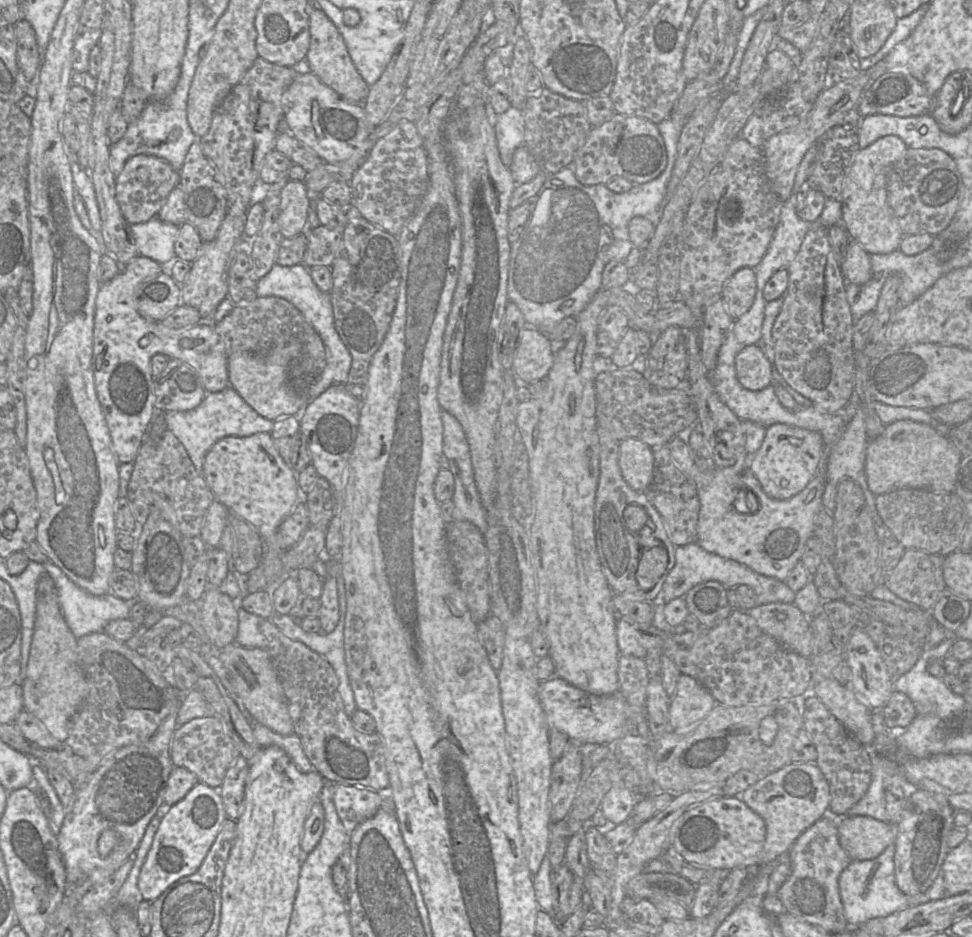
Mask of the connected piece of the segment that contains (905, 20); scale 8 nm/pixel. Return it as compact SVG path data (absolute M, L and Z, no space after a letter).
M925 4L908 16L897 19L896 27L880 50L867 58L860 59L861 70L866 70L881 61L894 48L895 45L905 40L919 24L928 9Z

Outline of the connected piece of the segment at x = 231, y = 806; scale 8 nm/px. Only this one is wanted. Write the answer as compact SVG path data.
M239 756L227 770L219 789L227 819L238 820L243 809L249 762Z

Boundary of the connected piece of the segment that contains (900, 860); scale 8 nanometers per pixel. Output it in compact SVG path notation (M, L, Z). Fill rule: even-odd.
M917 789L908 799L903 817L896 825L894 874L898 888L908 896L927 891L941 874L950 851L948 838L955 827L955 809L942 795Z

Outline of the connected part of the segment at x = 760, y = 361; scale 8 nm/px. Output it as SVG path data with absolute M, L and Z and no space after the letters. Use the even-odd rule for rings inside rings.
M750 345L736 357L736 375L739 383L747 390L761 391L772 385L771 365L759 345Z

